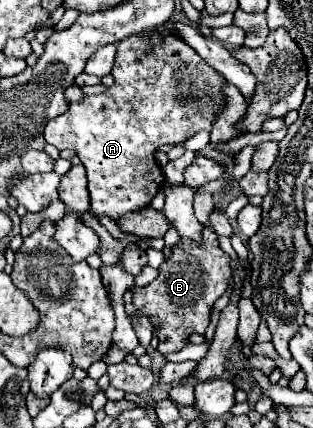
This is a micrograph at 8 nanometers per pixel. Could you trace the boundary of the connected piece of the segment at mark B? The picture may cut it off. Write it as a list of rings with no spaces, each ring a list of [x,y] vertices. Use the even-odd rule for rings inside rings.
[[[204,229],[202,243],[182,239],[172,249],[172,257],[162,263],[160,275],[150,285],[130,289],[134,295],[132,303],[136,305],[136,309],[150,315],[154,327],[158,329],[158,353],[176,353],[188,345],[188,337],[192,333],[206,333],[212,305],[226,291],[228,277],[230,257],[218,247],[216,235],[210,229]],[[200,247],[202,255],[198,255]]]

